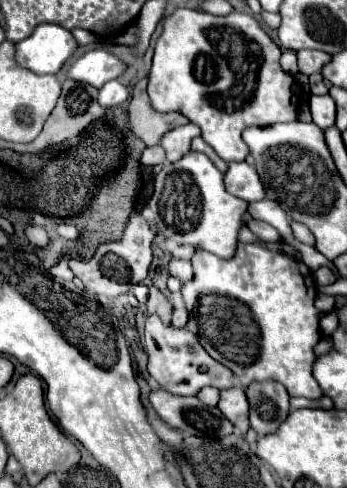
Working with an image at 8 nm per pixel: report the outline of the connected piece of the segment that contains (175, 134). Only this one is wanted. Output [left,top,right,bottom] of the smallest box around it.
[159,123,201,163]

